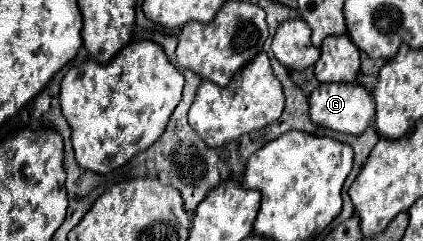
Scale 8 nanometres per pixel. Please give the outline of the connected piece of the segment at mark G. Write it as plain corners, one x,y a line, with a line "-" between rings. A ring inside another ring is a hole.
321,83
309,95
309,115
317,125
329,127
333,131
361,135
375,115
375,101
367,93
367,89
359,83

